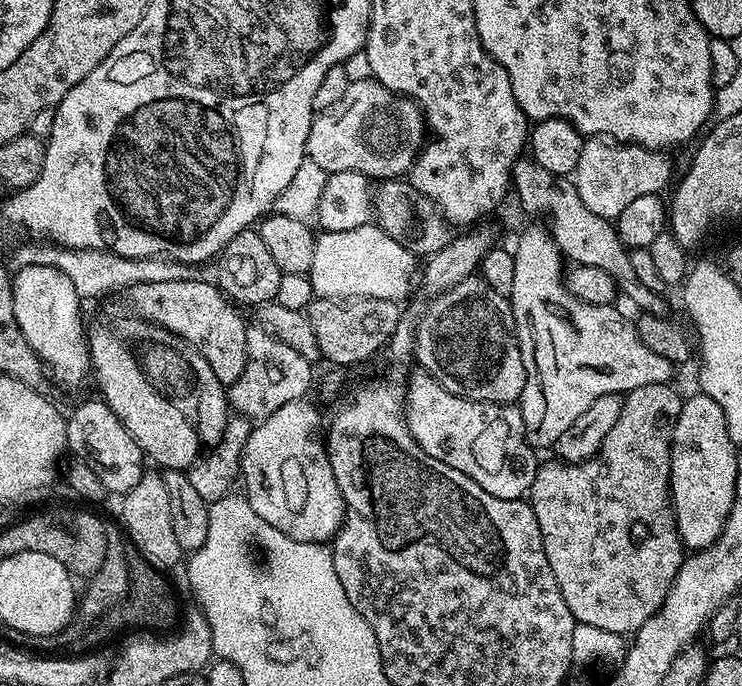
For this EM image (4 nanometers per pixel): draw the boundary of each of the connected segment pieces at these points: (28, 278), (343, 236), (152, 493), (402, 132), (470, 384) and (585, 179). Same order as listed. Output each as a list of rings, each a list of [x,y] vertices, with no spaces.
[[[26,266],[12,276],[14,318],[22,338],[30,342],[34,354],[44,363],[47,375],[64,388],[76,388],[90,376],[86,328],[80,325],[82,301],[74,282],[54,266]]]
[[[369,222],[354,230],[321,231],[314,246],[314,266],[310,266],[307,276],[316,296],[339,300],[357,296],[404,302],[409,299],[408,291],[414,288],[412,271],[415,268],[417,271],[417,257],[406,250],[406,246],[394,242],[394,238],[375,223]]]
[[[156,470],[145,471],[142,478],[138,478],[134,490],[130,490],[119,501],[120,520],[123,531],[130,537],[135,551],[150,566],[161,570],[169,570],[182,560],[182,550],[174,538],[174,521],[170,518],[170,490],[166,486],[163,475]]]
[[[371,78],[353,79],[346,94],[342,94],[342,102],[338,102],[333,108],[317,111],[313,115],[306,156],[307,159],[318,162],[318,166],[322,166],[322,170],[327,173],[354,170],[364,173],[369,178],[400,178],[416,161],[416,154],[425,140],[426,121],[415,99],[391,92],[386,86]]]
[[[473,274],[442,295],[431,297],[427,304],[416,326],[415,363],[462,398],[516,404],[526,386],[526,370],[509,297],[490,290]]]
[[[588,138],[581,146],[581,157],[574,171],[574,183],[578,198],[586,202],[602,218],[615,221],[616,217],[642,194],[660,194],[672,176],[672,164],[660,150],[641,148],[631,142],[605,142],[600,138]]]

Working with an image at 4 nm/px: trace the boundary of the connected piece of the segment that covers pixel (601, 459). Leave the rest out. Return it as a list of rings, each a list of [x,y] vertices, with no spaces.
[[[641,390],[627,393],[623,397],[622,414],[618,422],[614,422],[610,434],[606,434],[597,455],[591,456],[583,464],[571,465],[569,472],[572,473],[569,476],[551,476],[544,466],[537,467],[536,477],[530,489],[530,503],[534,510],[534,518],[538,518],[538,530],[542,530],[546,558],[550,562],[550,570],[554,570],[558,590],[562,590],[562,598],[566,598],[566,606],[570,606],[570,614],[576,619],[577,624],[596,626],[623,638],[629,634],[635,634],[646,622],[646,618],[650,618],[659,610],[686,555],[686,549],[676,529],[676,515],[670,503],[668,486],[670,462],[672,461],[672,431],[674,422],[680,413],[682,396],[676,392],[664,391],[668,390]]]

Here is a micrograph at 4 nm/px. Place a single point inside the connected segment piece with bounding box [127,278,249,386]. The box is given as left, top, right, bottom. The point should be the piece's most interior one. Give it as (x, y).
(193, 310)

